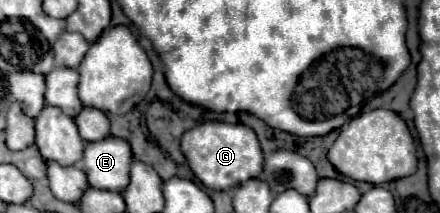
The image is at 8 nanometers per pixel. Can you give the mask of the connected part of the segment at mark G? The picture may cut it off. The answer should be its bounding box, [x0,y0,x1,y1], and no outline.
[182,122,262,190]

